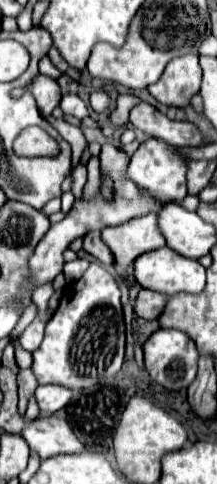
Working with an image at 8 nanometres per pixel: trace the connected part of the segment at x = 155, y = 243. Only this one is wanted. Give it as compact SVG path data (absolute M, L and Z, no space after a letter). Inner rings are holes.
M156 213L134 217L116 227L106 227L102 229L102 239L112 249L118 271L124 271L128 265L132 265L138 255L166 245Z

